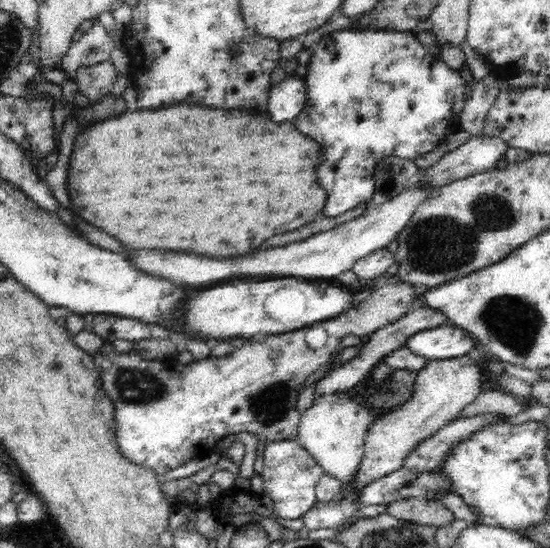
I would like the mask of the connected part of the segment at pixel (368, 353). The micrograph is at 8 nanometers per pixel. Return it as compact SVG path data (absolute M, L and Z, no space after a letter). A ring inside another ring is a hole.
M423 306L414 307L397 321L383 325L381 329L377 329L375 333L370 334L369 340L361 344L360 352L347 363L343 363L339 367L335 367L329 371L324 378L321 378L315 385L314 398L326 396L335 392L347 392L357 385L363 383L370 377L371 371L383 362L384 357L393 350L399 349L399 346L405 346L408 337L418 334L434 327L447 324L447 318L443 317L439 310L427 309Z

